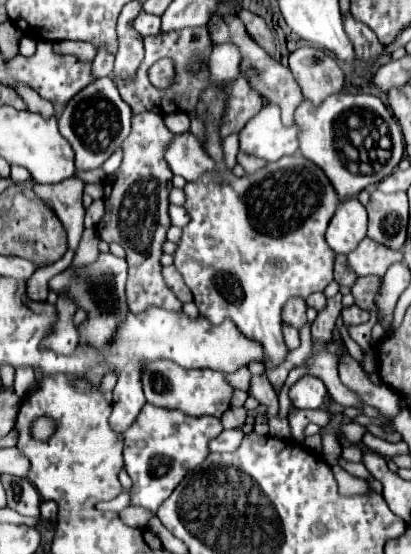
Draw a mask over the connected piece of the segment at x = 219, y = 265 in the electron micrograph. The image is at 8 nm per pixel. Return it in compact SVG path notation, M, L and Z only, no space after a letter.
M214 44L208 56L208 74L210 84L204 88L196 112L204 122L204 150L216 162L216 168L206 176L200 176L196 182L186 182L184 194L186 202L184 208L190 216L190 222L182 228L182 236L176 244L174 252L174 266L182 274L186 286L194 296L194 304L198 306L200 314L210 320L210 324L222 324L222 320L232 320L236 328L250 336L250 340L258 340L264 348L264 366L266 370L274 370L284 364L288 356L288 348L282 336L282 308L284 304L298 296L308 298L314 292L324 292L324 288L332 282L332 266L334 266L334 252L324 240L324 232L328 222L332 220L340 198L330 186L328 176L306 160L302 154L280 158L278 162L268 162L254 174L244 174L242 178L234 176L224 162L222 152L222 136L220 128L226 118L228 108L228 82L240 76L240 62L242 52L236 44Z

